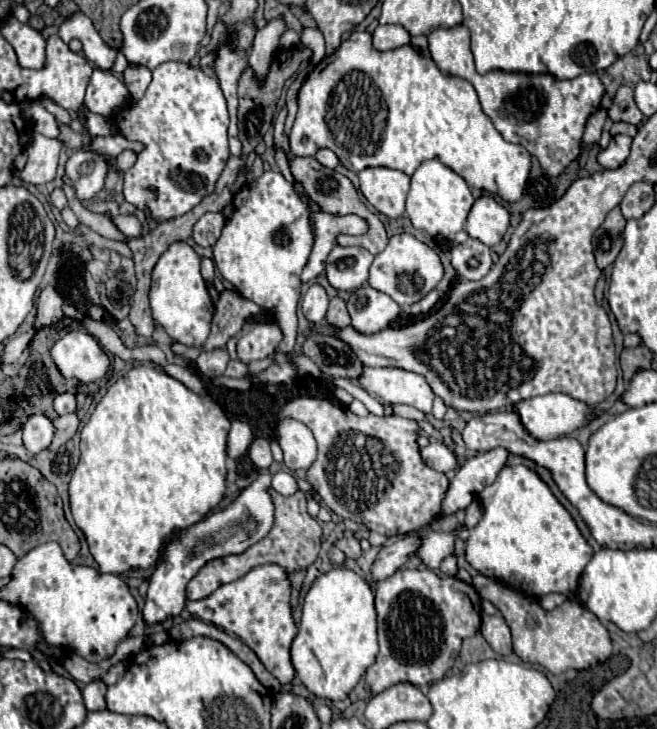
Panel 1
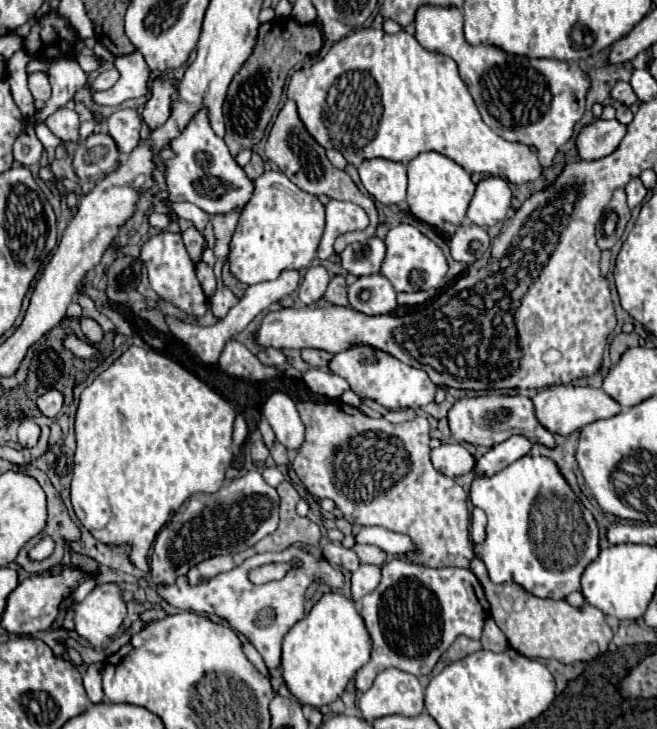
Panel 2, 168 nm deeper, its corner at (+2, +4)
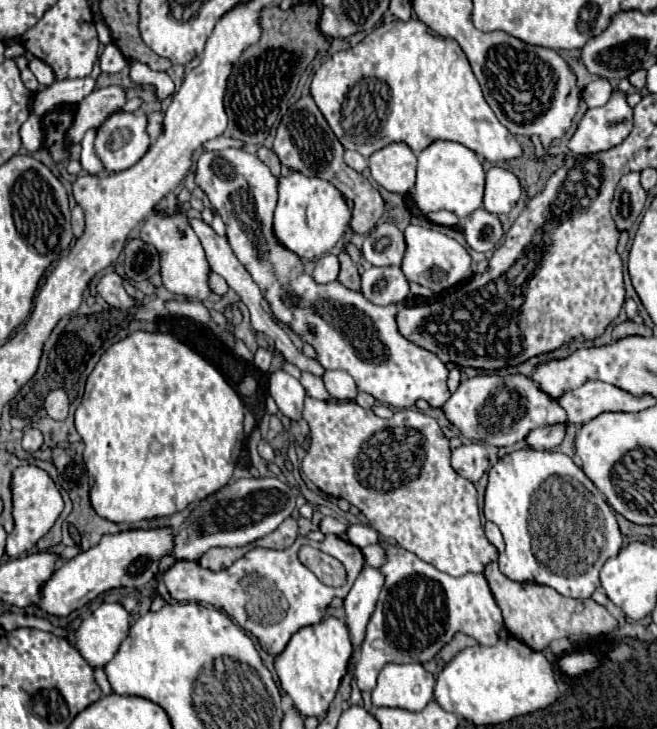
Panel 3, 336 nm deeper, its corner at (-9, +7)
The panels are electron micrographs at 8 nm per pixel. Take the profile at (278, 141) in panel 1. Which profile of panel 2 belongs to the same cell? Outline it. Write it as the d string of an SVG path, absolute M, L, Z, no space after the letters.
M288 102L278 120L274 122L270 134L268 134L268 140L266 140L266 156L270 162L274 162L298 188L310 192L310 194L326 194L334 200L348 200L348 202L354 202L358 206L362 206L370 218L370 224L366 230L360 230L360 232L348 232L348 234L342 234L336 238L336 244L334 244L334 250L340 254L348 244L352 242L364 242L368 238L374 236L376 232L376 224L378 224L378 212L376 212L376 206L374 206L374 200L360 192L358 186L352 182L352 178L344 172L344 170L338 170L330 164L330 160L326 158L326 150L308 134L308 130L302 126L300 118L296 116L296 110L294 110L294 104Z

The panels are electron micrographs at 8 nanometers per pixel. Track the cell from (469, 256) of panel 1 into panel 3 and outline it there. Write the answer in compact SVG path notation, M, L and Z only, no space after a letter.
M477 209L465 219L463 233L467 245L481 253L493 251L503 237L503 229L497 215L491 215L485 209Z

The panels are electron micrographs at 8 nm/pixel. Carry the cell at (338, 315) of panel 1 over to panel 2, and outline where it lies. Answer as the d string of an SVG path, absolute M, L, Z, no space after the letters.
M334 276L334 278L330 280L324 298L326 298L330 304L336 304L336 306L348 306L346 280L344 280L344 276Z

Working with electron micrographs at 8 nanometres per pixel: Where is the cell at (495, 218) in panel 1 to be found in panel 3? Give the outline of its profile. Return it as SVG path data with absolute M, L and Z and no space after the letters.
M491 167L487 171L485 199L483 199L485 211L493 215L501 215L501 213L507 215L515 207L519 197L521 197L521 185L511 171L501 167Z

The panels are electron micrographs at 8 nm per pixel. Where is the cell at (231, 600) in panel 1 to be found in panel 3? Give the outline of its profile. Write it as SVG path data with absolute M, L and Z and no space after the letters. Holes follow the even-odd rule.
M327 535L323 543L299 537L289 549L253 549L243 559L235 561L229 569L223 569L223 611L237 621L243 629L253 633L263 651L277 657L287 647L291 635L305 625L319 623L325 615L327 605L333 597L345 597L363 569L363 553L359 547L341 541L337 535ZM311 543L313 547L327 551L331 557L339 559L347 571L347 583L341 587L327 587L315 575L303 567L297 559L299 547Z

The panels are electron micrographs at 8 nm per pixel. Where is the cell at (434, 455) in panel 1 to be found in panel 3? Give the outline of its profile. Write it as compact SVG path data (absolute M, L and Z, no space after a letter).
M483 443L461 445L451 451L451 467L469 481L479 481L489 469L489 457Z

